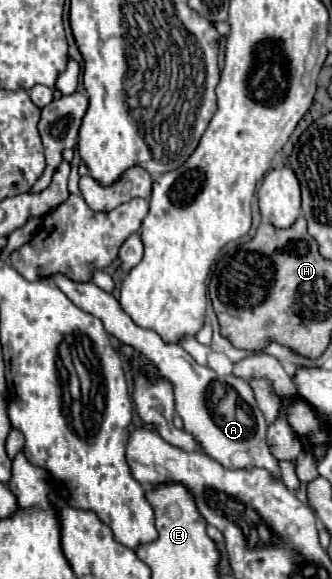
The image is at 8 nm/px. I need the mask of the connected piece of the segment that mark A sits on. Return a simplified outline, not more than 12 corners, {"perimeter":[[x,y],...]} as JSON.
{"perimeter":[[50,278],[174,388],[176,412],[224,468],[266,468],[252,388],[134,324],[94,282]]}

